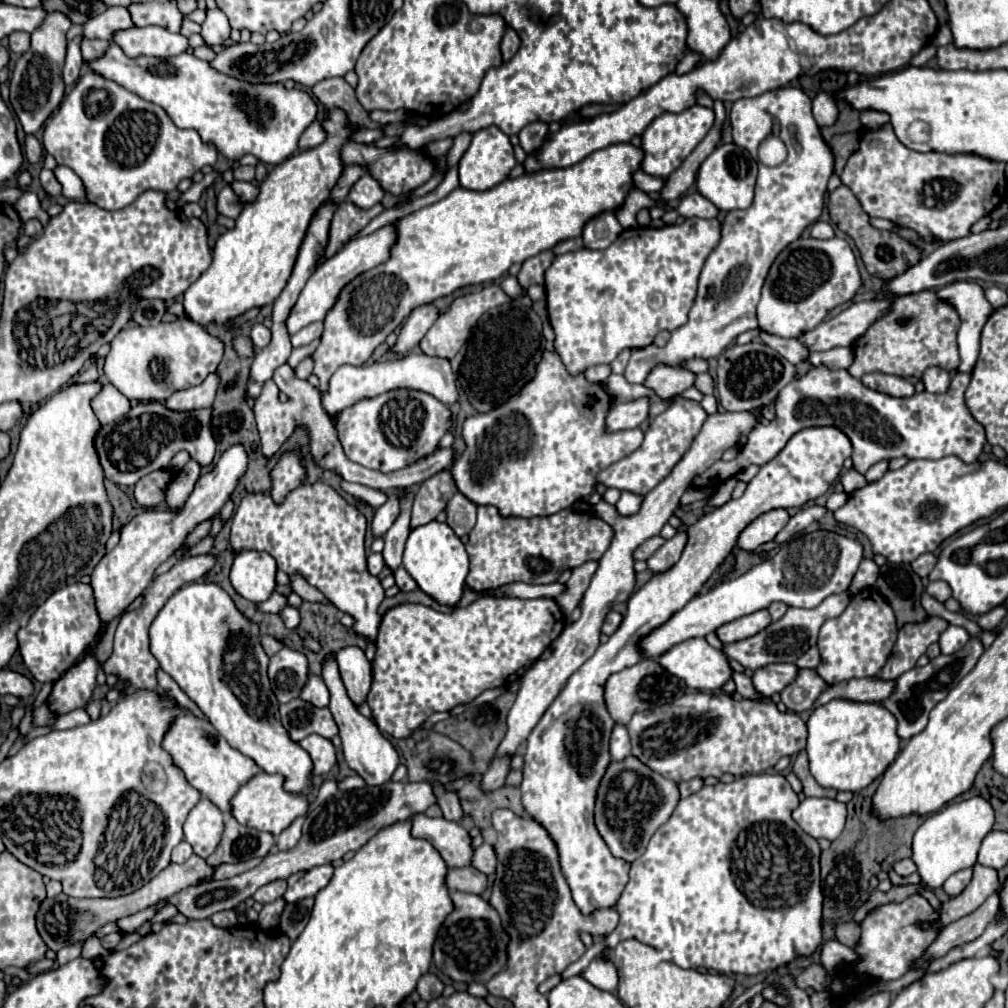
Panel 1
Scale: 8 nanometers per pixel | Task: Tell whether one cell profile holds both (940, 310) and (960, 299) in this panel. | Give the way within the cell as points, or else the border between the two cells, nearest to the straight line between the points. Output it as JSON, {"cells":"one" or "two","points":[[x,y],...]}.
{"cells":"two","points":[[937,289],[938,296],[947,300],[956,308],[956,312],[958,312],[961,320],[960,334],[957,335],[960,363],[956,372]]}

